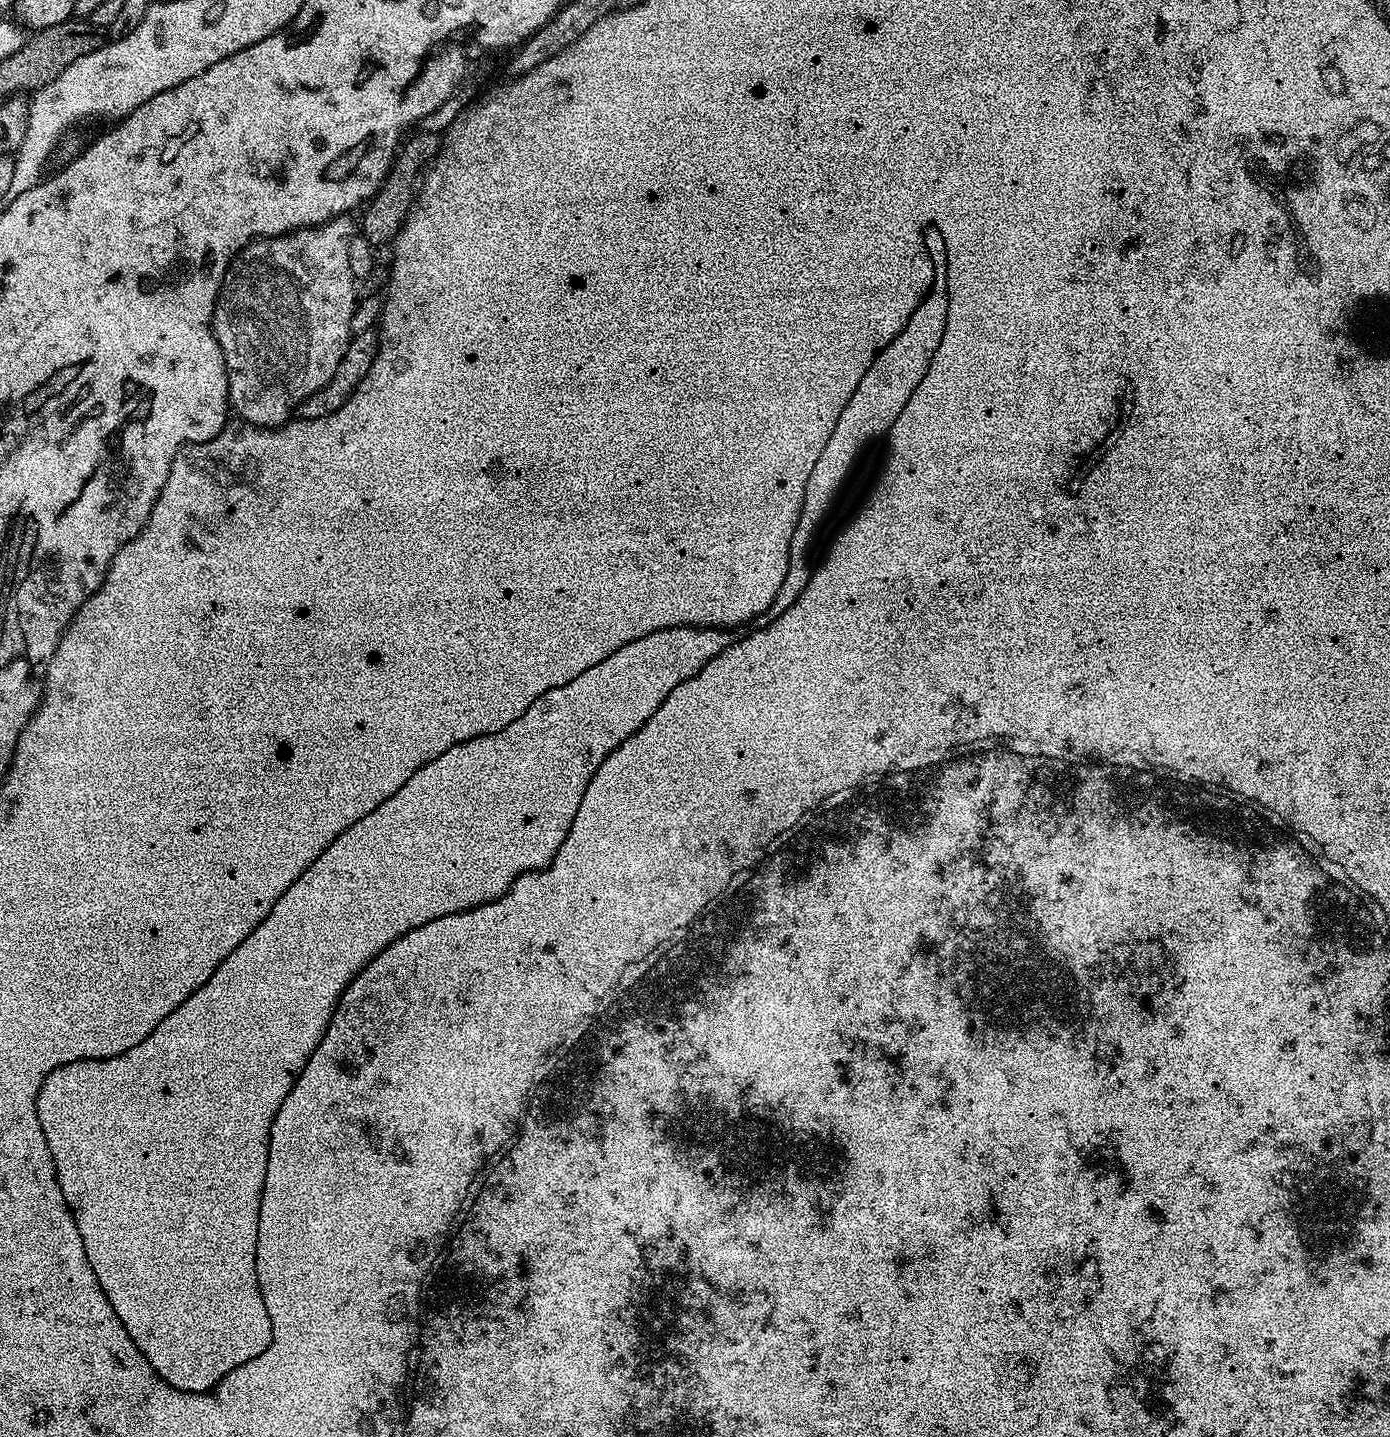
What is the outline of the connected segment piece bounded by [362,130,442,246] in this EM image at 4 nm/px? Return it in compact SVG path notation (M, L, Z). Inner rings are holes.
M420 130L417 136L409 135L403 141L398 155L393 159L392 167L388 170L388 177L380 183L380 188L376 191L375 196L367 201L366 207L363 209L363 212L365 212L362 235L374 246L380 246L380 244L384 244L384 246L391 245L392 241L396 239L396 235L400 233L400 228L404 225L404 220L408 217L414 203L412 179L415 178L416 171L418 171L418 176L421 169L435 157L442 147L441 137L438 138L435 135L439 136L432 130ZM424 163L426 164L423 166Z

